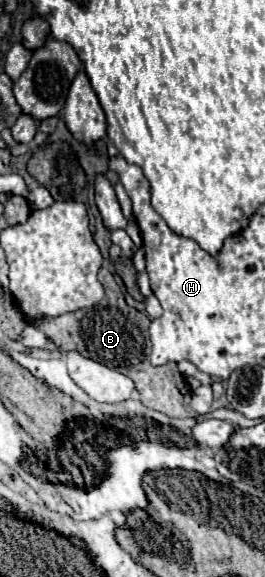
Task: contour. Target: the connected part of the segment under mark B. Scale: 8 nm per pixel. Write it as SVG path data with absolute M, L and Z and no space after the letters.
M99 274L99 280L105 288L105 298L85 310L77 310L73 314L61 314L57 318L39 318L37 322L29 322L23 314L21 318L41 330L61 352L75 350L85 358L93 358L135 382L135 388L141 396L141 404L167 414L169 418L197 418L191 408L191 390L187 388L177 364L153 366L147 358L147 340L149 340L149 316L141 314L139 310L127 306L113 274Z

